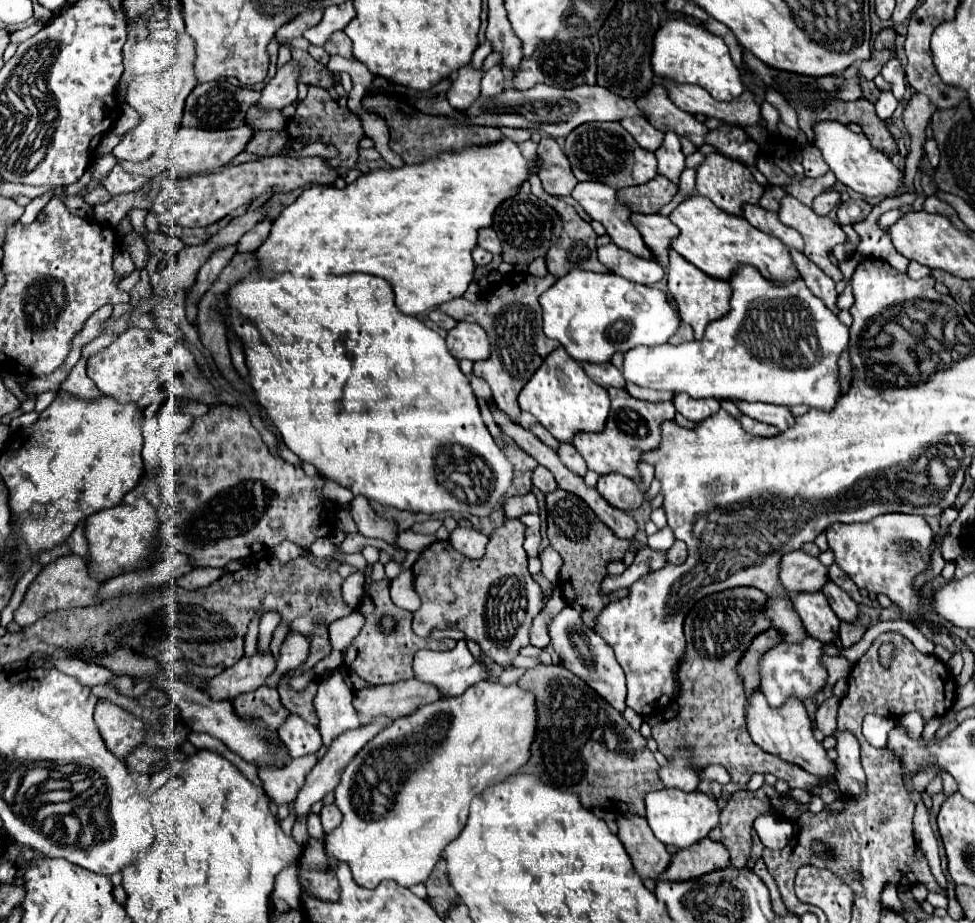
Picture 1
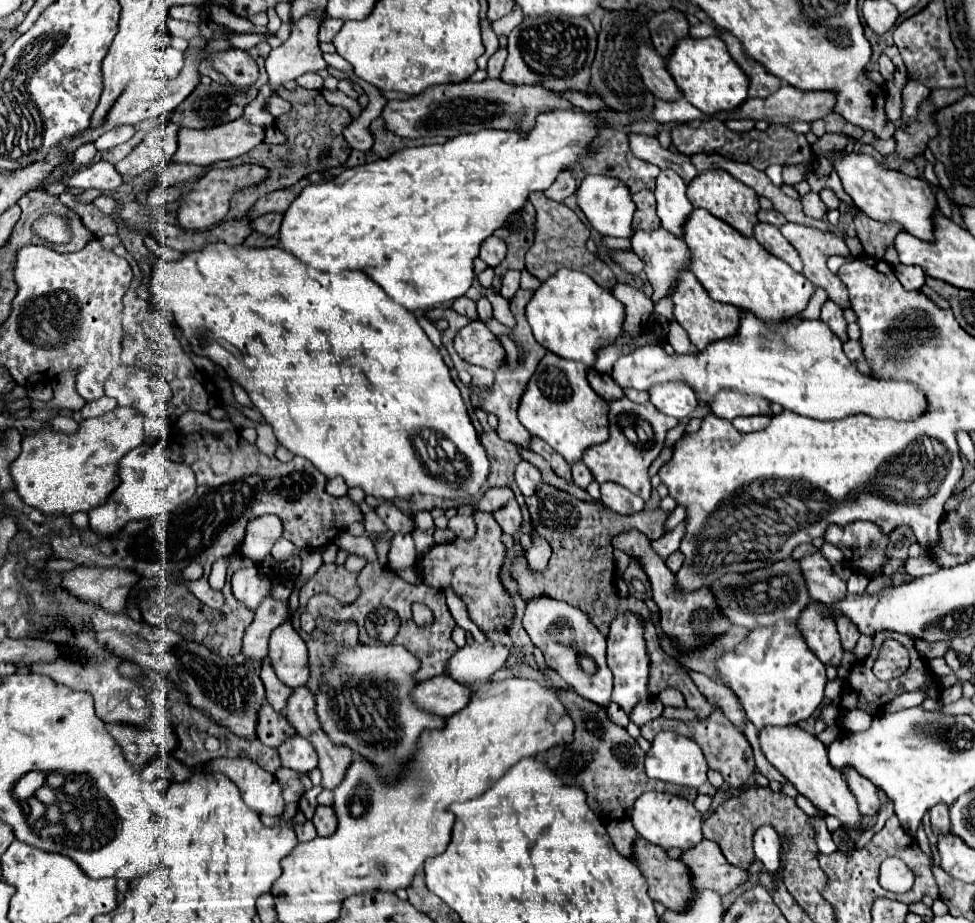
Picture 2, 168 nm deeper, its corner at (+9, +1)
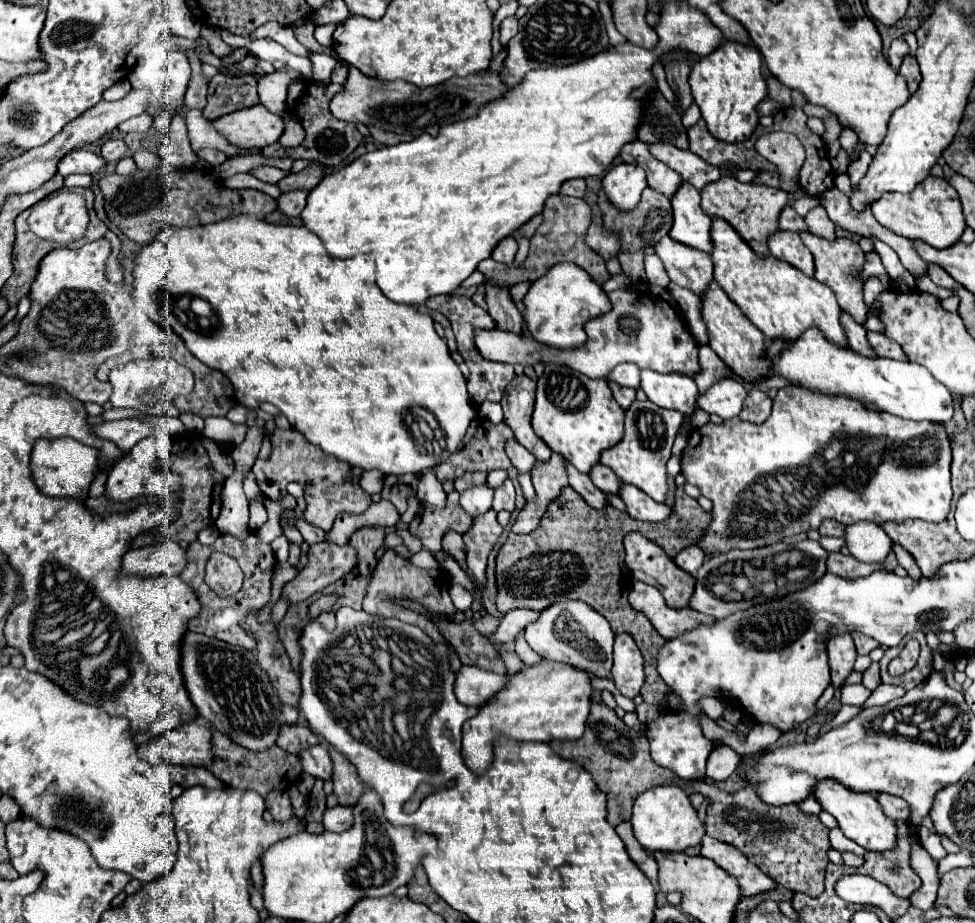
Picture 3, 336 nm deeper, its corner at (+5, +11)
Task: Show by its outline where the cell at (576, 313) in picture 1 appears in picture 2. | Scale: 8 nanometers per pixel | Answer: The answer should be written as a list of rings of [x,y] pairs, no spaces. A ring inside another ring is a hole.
[[[564,268],[542,282],[534,292],[526,306],[526,318],[538,344],[562,358],[582,362],[590,368],[594,366],[600,348],[612,346],[620,338],[626,306],[616,300],[612,290],[604,290],[588,278],[588,274]]]

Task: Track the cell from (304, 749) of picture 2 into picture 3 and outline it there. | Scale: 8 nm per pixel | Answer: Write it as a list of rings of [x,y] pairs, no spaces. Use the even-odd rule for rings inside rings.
[[[322,744],[310,746],[308,750],[300,752],[300,762],[306,774],[312,774],[320,780],[332,780],[332,758]]]

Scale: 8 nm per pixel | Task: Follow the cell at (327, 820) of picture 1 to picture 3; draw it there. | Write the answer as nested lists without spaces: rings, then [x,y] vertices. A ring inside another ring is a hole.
[[[334,806],[334,808],[328,808],[326,814],[324,814],[324,828],[328,832],[344,832],[352,826],[352,810],[350,808],[344,808],[344,806]]]

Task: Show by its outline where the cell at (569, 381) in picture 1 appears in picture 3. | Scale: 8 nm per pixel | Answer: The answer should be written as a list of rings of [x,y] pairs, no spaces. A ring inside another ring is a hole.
[[[548,364],[538,378],[532,428],[552,452],[564,456],[578,472],[590,474],[600,454],[622,440],[624,410],[616,404],[606,380],[592,380],[568,366]]]

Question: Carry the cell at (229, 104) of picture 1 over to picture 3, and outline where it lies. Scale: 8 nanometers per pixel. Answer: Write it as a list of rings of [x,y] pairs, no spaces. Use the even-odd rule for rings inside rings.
[[[224,76],[222,84],[210,82],[208,104],[202,110],[204,116],[208,120],[216,120],[216,118],[226,116],[230,112],[256,106],[260,102],[258,92],[256,92],[256,78],[254,76],[246,76],[246,80],[248,80],[248,84],[232,84]]]

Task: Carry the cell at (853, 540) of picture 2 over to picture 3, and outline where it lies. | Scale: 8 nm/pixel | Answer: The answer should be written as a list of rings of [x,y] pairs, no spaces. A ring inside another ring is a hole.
[[[824,520],[818,530],[820,536],[844,536],[844,526],[836,520]]]

